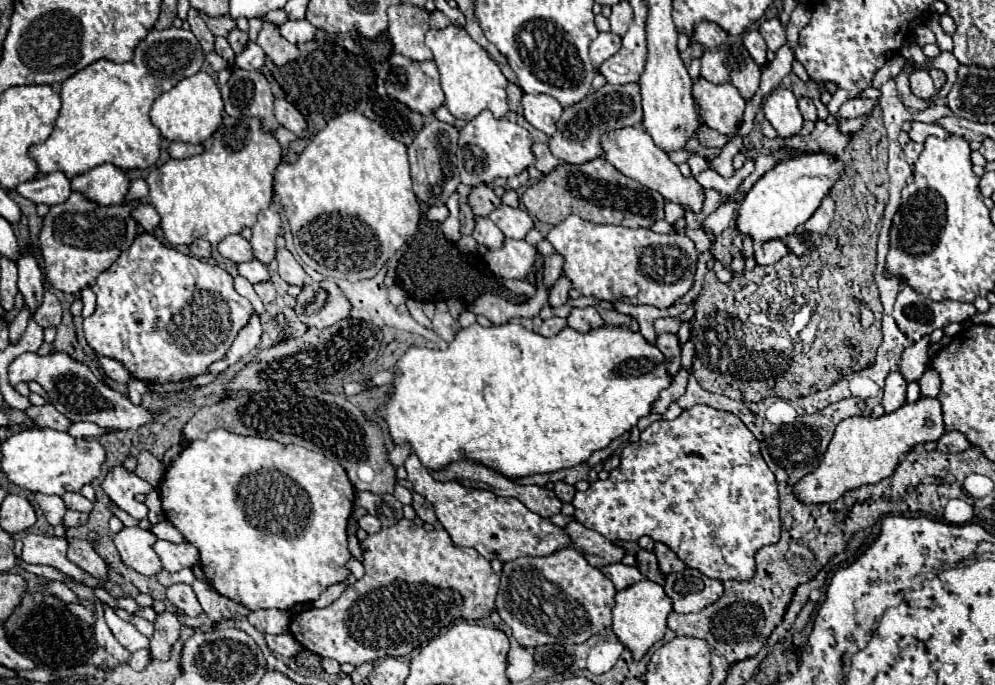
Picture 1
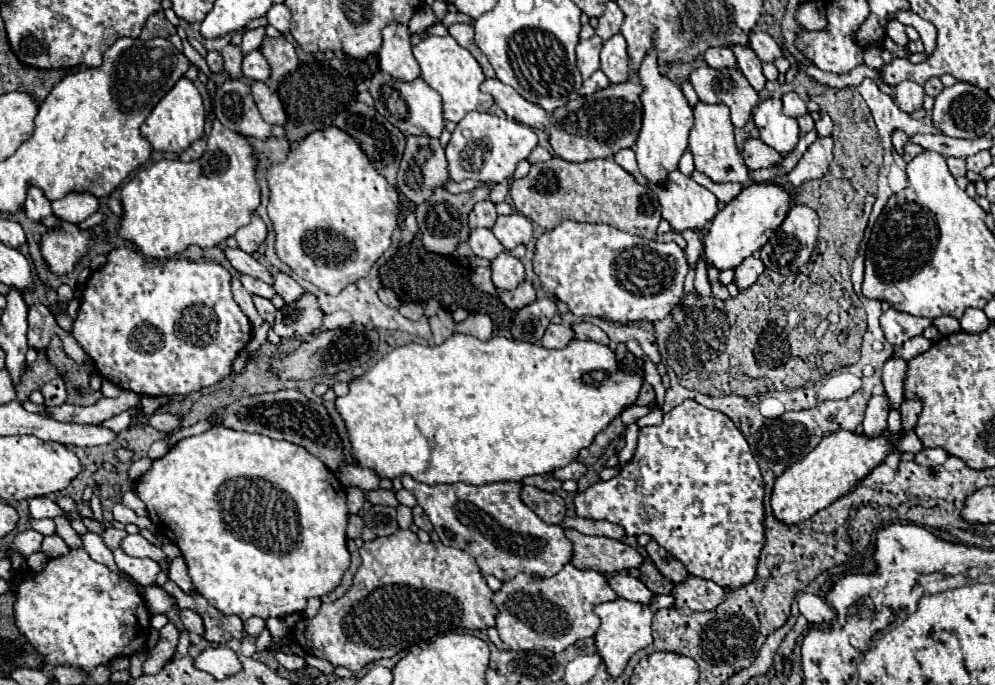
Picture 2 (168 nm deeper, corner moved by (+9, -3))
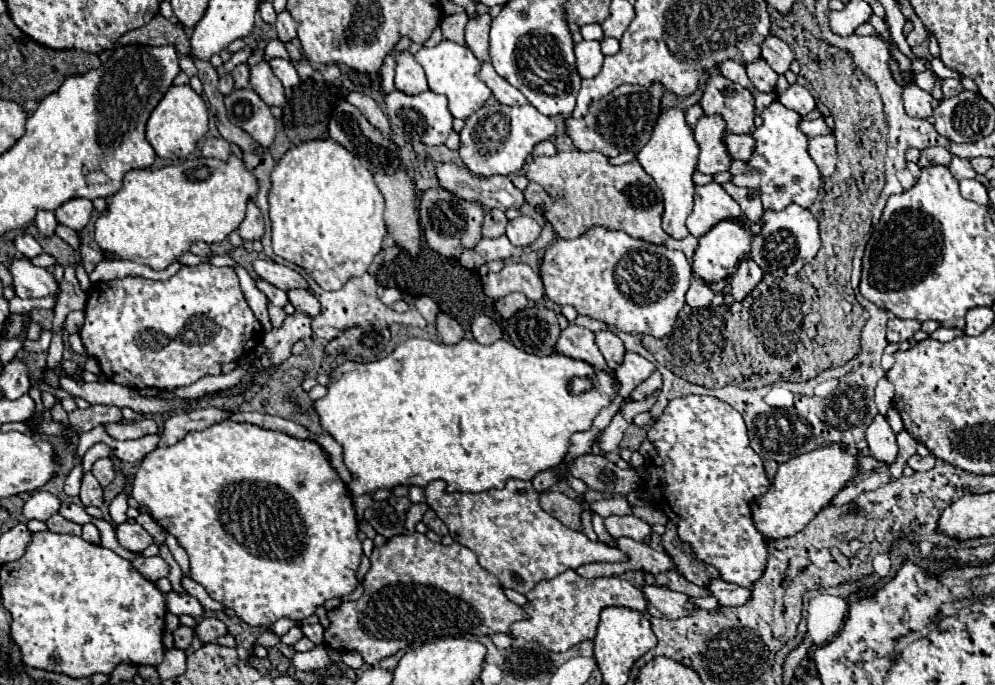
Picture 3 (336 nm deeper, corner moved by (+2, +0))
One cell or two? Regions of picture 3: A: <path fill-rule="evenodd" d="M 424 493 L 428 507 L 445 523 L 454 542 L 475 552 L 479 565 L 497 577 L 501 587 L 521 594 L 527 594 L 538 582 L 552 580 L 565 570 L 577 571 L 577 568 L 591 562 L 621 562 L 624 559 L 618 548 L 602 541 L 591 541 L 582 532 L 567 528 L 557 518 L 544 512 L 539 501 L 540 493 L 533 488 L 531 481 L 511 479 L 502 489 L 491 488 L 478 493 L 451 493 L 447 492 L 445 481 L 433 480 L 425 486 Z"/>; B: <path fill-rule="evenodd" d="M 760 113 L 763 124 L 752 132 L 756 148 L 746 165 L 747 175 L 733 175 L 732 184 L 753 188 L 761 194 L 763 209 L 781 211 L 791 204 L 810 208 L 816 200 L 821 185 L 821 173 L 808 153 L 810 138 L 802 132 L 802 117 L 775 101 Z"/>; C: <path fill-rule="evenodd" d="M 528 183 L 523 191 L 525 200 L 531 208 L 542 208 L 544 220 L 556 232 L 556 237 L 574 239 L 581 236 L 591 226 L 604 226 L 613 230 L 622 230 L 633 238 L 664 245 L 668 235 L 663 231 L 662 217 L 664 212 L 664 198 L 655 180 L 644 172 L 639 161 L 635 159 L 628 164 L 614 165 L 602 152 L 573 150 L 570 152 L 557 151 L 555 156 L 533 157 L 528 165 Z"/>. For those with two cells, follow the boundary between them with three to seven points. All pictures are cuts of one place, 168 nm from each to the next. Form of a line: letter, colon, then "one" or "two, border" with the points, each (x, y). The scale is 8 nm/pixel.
A: one
B: one
C: one

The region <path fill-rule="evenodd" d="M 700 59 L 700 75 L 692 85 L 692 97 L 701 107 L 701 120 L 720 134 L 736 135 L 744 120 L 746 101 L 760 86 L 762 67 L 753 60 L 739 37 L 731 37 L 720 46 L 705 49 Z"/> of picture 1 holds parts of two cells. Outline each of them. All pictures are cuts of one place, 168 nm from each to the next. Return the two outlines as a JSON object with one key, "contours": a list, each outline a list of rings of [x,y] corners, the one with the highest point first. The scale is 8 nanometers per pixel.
{"contours":[[[[731,37],[720,46],[705,49],[700,59],[700,75],[709,82],[733,84],[745,101],[758,91],[762,67],[750,56],[741,38]]],[[[698,75],[692,97],[701,107],[701,120],[720,134],[736,135],[742,126],[746,101],[731,83],[714,84]]]]}

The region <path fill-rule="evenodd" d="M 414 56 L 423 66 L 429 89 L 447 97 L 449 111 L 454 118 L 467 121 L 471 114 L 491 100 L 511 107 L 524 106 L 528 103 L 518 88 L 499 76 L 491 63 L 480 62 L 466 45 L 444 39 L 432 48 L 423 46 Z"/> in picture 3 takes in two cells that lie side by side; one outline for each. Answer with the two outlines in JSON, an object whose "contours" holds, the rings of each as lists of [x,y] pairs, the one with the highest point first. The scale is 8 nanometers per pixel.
{"contours":[[[[444,39],[432,48],[423,46],[414,56],[417,62],[423,66],[429,89],[447,97],[449,111],[454,118],[462,118],[467,121],[471,114],[493,100],[493,91],[479,78],[482,62],[466,45]]],[[[482,63],[479,78],[493,91],[492,97],[495,102],[511,107],[524,106],[528,103],[521,91],[499,76],[491,63]]]]}

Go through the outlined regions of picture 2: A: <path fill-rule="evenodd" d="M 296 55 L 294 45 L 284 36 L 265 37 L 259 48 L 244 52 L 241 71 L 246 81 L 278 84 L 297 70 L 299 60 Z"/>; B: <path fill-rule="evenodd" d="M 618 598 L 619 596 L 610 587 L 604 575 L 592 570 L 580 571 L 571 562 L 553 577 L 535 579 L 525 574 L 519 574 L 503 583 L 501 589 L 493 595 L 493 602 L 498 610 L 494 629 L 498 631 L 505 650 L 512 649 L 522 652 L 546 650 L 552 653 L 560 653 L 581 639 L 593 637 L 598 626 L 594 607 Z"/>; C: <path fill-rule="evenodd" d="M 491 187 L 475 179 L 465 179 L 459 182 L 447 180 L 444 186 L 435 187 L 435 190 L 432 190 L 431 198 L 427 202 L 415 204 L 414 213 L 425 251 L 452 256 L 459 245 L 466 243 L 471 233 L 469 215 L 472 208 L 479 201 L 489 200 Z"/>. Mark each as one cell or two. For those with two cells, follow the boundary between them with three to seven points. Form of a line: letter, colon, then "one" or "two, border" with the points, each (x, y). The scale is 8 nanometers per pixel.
A: two, border (259, 48), (258, 50), (270, 68), (270, 82)
B: one
C: two, border (483, 185), (458, 193), (451, 192), (442, 186)

